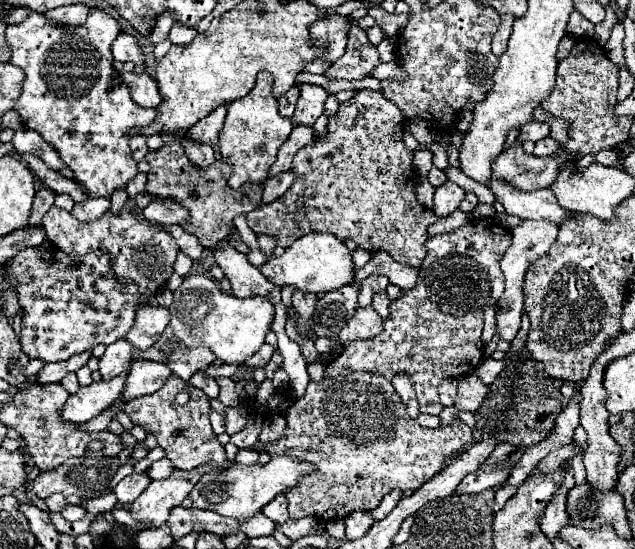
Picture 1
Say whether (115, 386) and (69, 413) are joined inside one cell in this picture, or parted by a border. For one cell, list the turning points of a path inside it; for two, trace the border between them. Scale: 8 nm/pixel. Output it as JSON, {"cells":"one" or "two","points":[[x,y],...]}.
{"cells":"one","points":[[106,394]]}

